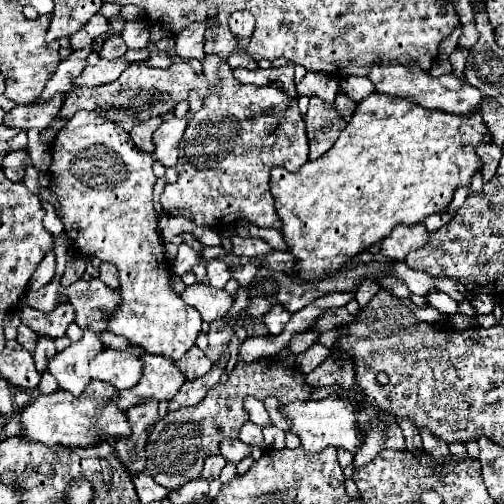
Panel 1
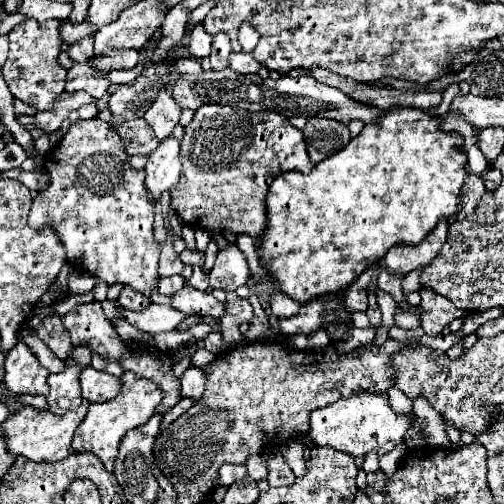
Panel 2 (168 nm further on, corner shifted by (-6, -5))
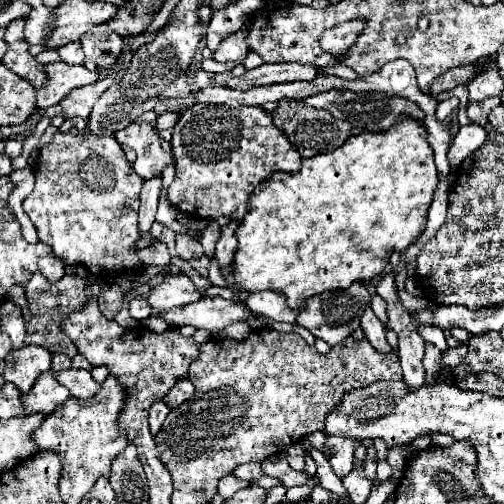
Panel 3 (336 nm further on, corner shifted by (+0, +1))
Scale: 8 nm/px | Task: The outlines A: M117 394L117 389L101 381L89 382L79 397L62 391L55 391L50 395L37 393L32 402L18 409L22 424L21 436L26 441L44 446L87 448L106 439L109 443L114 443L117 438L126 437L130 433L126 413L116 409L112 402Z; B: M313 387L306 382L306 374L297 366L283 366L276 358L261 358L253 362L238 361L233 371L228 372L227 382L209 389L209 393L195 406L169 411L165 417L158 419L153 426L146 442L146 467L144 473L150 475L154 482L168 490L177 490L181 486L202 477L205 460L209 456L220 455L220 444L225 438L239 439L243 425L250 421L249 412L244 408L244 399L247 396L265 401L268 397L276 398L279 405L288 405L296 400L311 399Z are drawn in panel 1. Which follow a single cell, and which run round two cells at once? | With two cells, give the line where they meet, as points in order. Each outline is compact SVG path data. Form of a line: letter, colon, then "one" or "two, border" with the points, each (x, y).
A: one
B: one

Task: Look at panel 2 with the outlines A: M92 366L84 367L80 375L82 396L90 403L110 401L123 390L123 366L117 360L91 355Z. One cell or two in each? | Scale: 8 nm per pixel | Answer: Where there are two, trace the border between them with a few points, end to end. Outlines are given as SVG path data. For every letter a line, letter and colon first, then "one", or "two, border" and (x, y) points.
A: two, border (92, 367), (98, 370), (105, 370), (120, 377)

